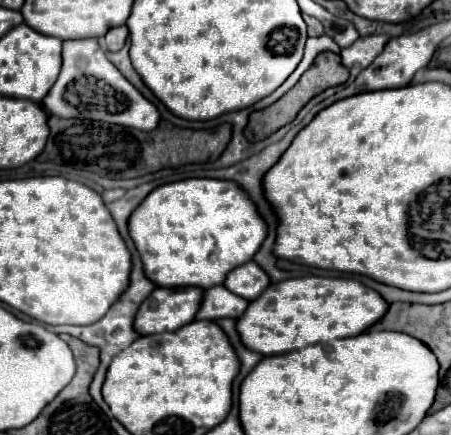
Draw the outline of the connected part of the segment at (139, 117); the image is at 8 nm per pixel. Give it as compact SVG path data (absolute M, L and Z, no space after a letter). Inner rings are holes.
M72 39L64 41L62 71L50 93L44 97L44 107L58 117L92 119L114 125L132 127L138 131L152 131L160 121L158 109L140 95L140 91L128 83L128 79L106 59L96 39Z

